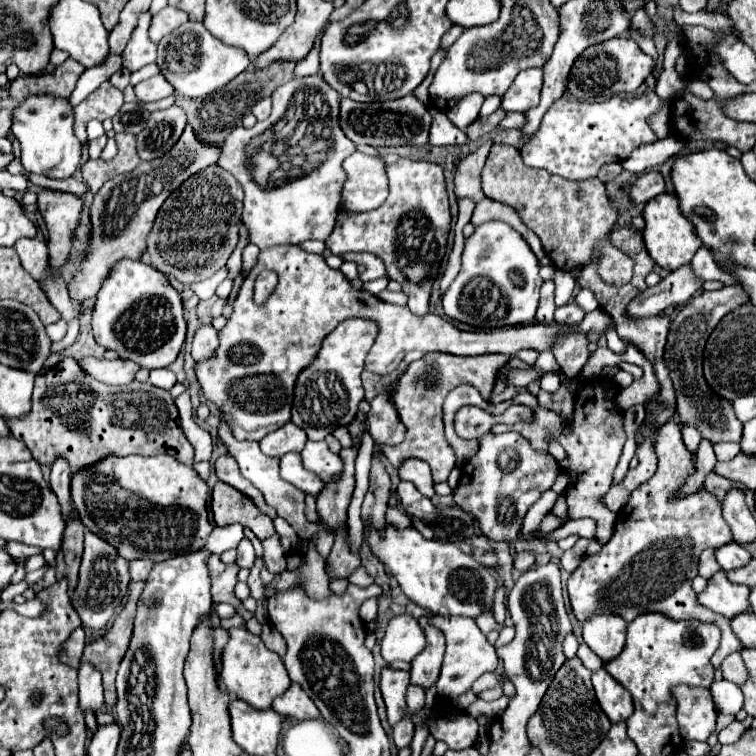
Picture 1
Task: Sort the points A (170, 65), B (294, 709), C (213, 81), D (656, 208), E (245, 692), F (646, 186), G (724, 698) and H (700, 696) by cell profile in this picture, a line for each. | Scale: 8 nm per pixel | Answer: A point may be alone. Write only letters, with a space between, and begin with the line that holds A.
A C
B
D
E
F
G
H

